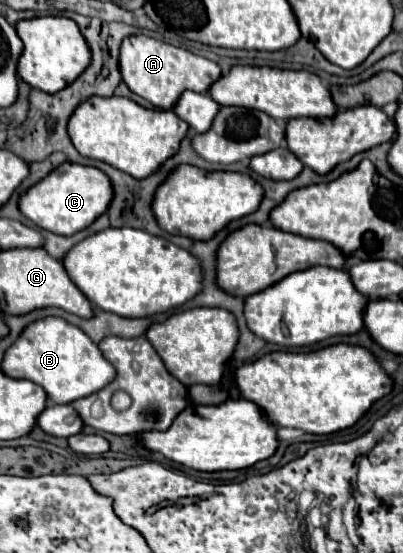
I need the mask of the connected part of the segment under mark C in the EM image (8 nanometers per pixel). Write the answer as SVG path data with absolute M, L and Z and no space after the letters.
M65 161L53 171L49 171L47 177L43 177L39 183L35 183L33 187L25 189L19 195L19 211L45 231L59 235L73 235L85 229L89 223L93 223L97 215L107 211L111 195L113 189L105 173L101 173L95 167Z

